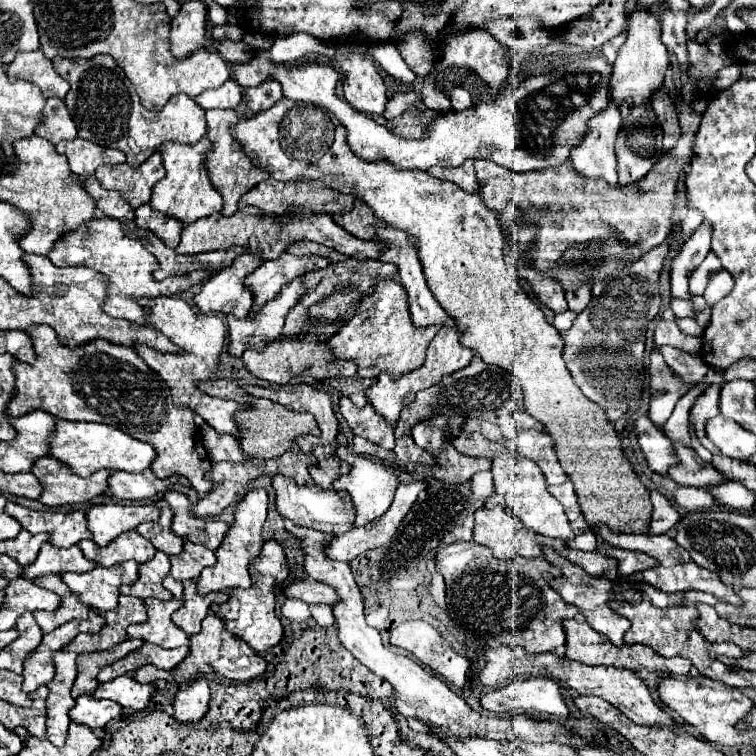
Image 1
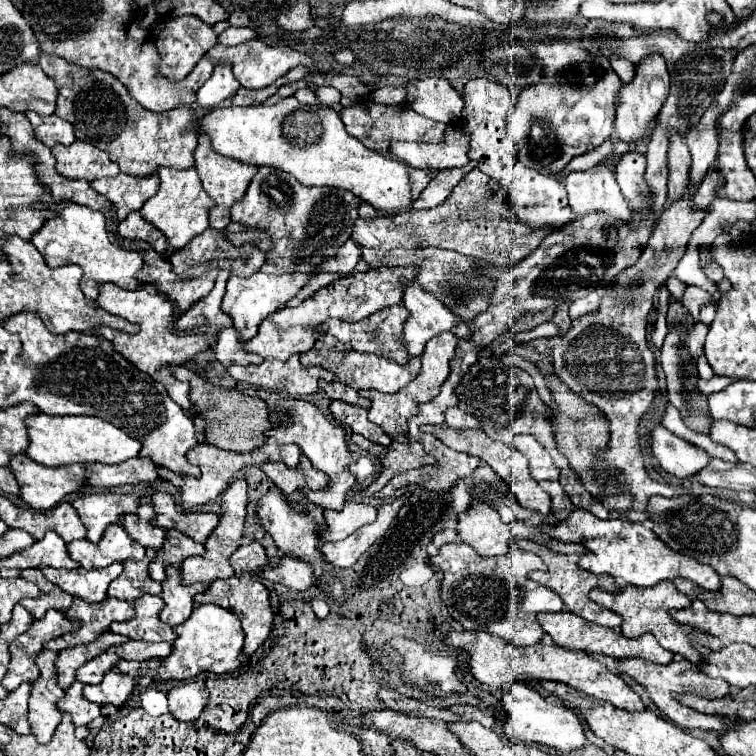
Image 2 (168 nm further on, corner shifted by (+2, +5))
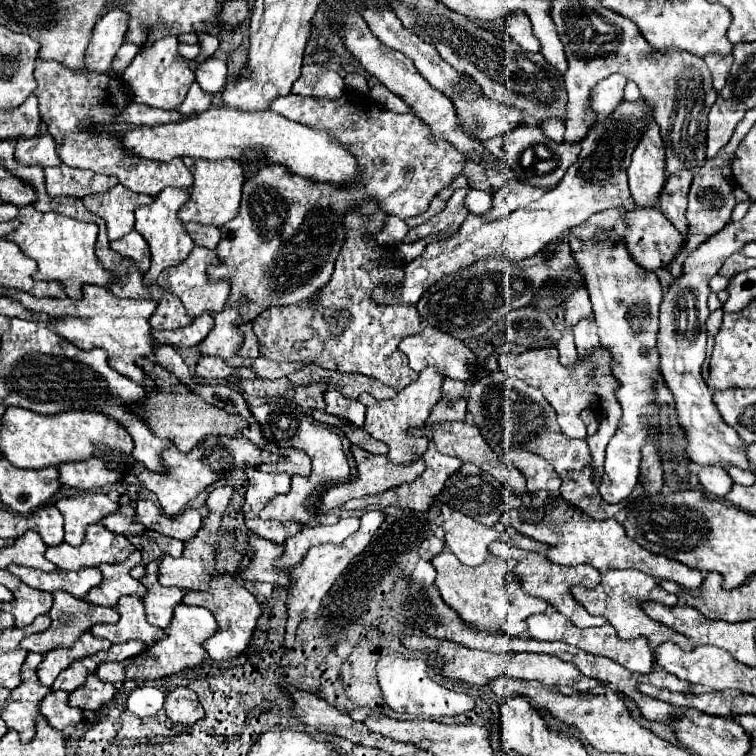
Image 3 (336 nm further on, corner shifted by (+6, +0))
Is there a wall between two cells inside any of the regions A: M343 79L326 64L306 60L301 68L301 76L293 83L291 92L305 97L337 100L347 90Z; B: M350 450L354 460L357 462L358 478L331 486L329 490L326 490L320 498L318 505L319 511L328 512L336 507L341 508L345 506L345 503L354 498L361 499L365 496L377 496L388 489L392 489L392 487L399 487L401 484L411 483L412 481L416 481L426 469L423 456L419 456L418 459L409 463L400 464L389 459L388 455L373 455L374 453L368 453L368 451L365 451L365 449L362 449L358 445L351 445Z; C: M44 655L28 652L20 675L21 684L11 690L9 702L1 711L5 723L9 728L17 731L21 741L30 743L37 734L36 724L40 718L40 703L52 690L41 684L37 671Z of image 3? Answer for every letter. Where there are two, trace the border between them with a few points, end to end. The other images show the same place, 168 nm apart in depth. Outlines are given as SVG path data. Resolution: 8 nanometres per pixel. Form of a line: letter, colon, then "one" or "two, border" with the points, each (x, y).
A: one
B: one
C: one

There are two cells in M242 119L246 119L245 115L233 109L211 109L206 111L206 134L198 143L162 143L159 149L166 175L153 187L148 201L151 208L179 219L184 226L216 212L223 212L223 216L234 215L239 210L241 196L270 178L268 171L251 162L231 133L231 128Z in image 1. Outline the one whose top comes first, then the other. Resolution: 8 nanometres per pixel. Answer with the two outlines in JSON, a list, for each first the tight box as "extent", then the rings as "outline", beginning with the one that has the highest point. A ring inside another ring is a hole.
[{"extent":[206,109,270,216],"outline":[[[211,109],[206,111],[206,134],[212,143],[206,165],[209,180],[223,198],[223,216],[234,215],[239,210],[238,204],[241,196],[250,191],[255,185],[261,183],[261,181],[266,181],[267,178],[270,178],[268,171],[256,167],[251,162],[241,143],[236,141],[231,133],[231,128],[240,123],[242,119],[246,119],[245,115],[233,109]]]},{"extent":[148,134,223,226],"outline":[[[207,134],[198,143],[188,144],[166,141],[161,144],[161,156],[166,175],[155,183],[148,201],[153,210],[179,219],[184,226],[194,223],[197,219],[207,218],[216,212],[222,212],[223,198],[215,190],[209,180],[207,157],[212,148]]]}]

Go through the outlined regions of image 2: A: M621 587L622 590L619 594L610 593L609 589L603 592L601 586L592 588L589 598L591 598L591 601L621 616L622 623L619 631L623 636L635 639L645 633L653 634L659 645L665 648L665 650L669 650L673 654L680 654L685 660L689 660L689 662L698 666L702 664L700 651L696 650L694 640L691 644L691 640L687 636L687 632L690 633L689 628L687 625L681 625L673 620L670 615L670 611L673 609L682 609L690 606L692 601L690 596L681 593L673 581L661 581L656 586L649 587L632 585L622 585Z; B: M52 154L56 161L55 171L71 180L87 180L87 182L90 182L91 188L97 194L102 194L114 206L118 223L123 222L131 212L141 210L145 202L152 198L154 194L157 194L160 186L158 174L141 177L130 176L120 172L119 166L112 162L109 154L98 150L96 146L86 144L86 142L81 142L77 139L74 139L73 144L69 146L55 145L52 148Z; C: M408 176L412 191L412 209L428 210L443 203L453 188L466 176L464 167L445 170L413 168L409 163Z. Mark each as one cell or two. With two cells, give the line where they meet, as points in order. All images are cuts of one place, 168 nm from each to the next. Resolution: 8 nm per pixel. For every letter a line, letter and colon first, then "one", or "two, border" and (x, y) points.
A: one
B: two, border (120, 172), (113, 176), (99, 177), (90, 182)
C: two, border (438, 172), (421, 191), (419, 197), (413, 201)

